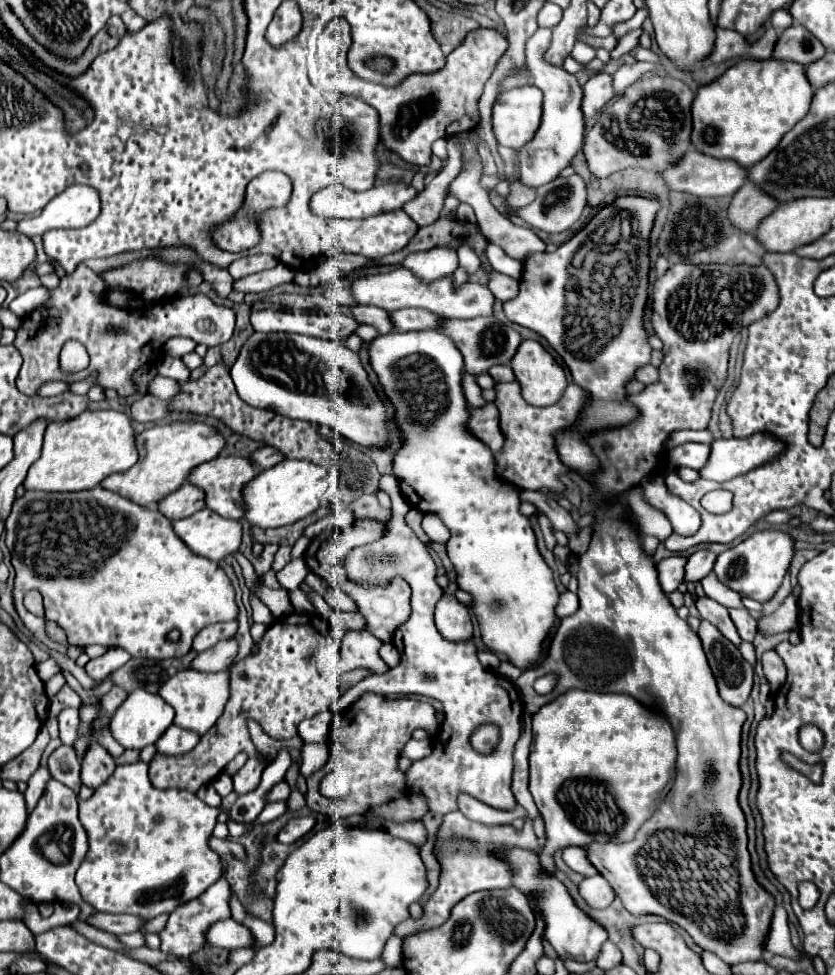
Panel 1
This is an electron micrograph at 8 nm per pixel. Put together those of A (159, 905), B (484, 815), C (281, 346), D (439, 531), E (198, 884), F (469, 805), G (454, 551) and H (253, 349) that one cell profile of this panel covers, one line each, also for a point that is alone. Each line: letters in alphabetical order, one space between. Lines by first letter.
A E
B F
C H
D
G

